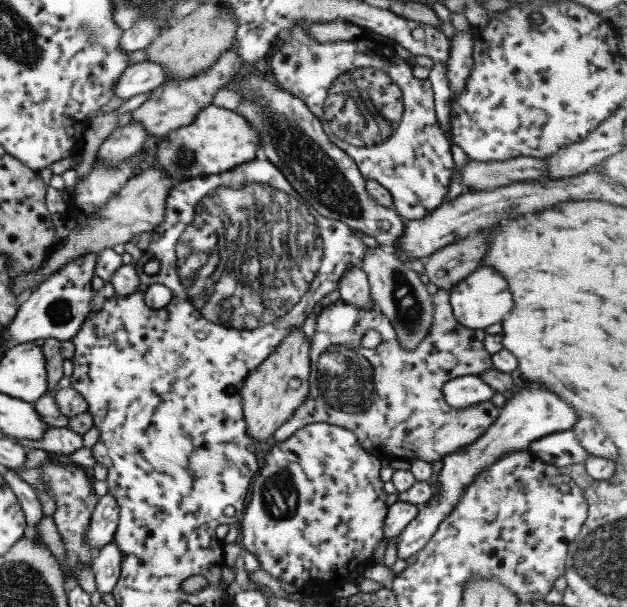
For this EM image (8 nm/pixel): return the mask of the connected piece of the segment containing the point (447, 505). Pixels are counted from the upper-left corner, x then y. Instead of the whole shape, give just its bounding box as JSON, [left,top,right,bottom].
[394,381,579,561]

